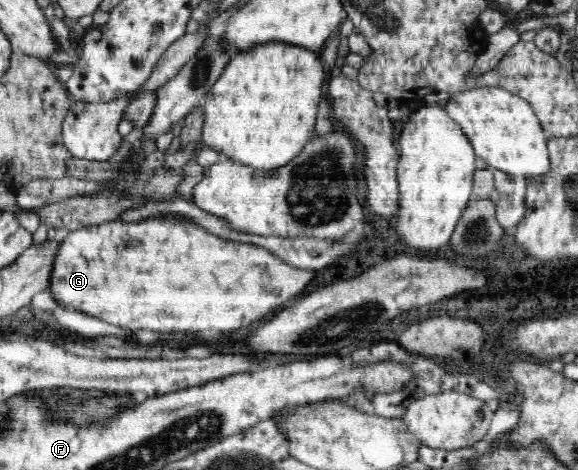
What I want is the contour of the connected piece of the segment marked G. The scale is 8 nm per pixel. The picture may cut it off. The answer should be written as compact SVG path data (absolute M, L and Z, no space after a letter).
M161 216L138 222L115 219L69 231L58 246L52 266L50 287L57 305L79 308L97 320L129 332L210 330L212 339L221 333L217 330L247 328L267 318L273 310L303 292L315 276L315 272L289 266L266 248L215 236L184 216Z

